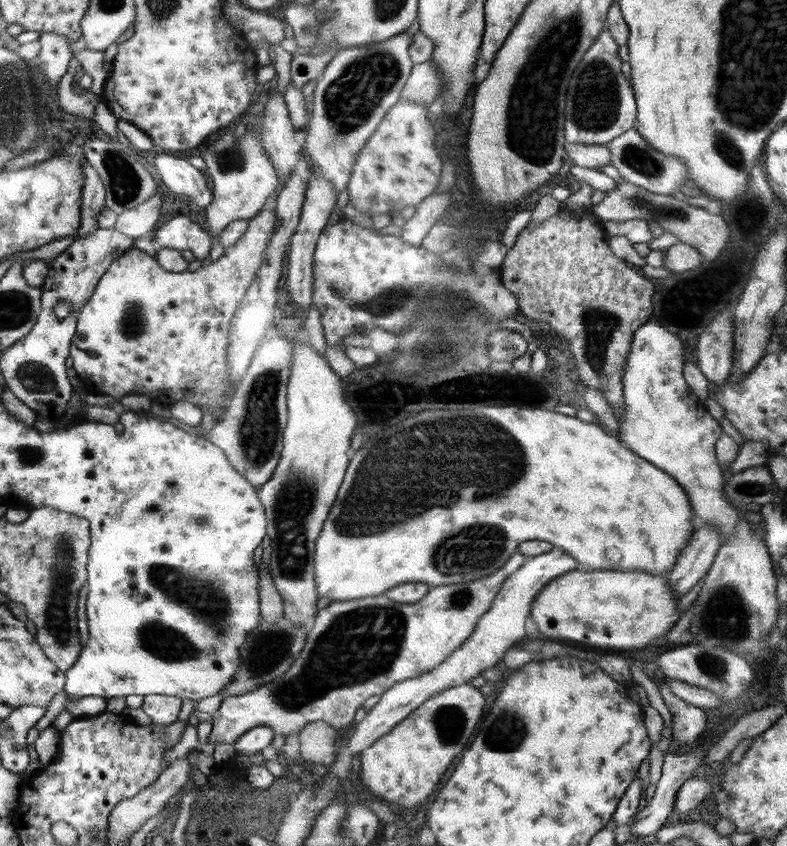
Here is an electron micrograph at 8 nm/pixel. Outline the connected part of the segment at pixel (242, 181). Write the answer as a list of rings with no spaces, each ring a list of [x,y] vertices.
[[[249,125],[240,140],[236,140],[235,131],[226,132],[201,150],[201,157],[205,160],[208,174],[214,183],[213,199],[204,208],[206,222],[210,225],[210,232],[214,234],[221,233],[230,222],[249,221],[255,218],[271,205],[277,193],[279,187],[277,170],[266,156],[266,152],[262,150],[259,134],[258,127]]]

